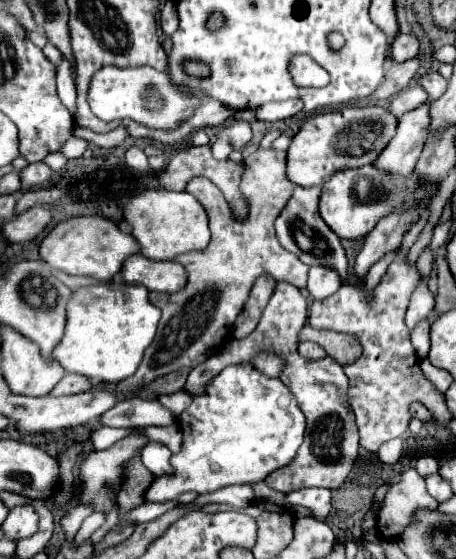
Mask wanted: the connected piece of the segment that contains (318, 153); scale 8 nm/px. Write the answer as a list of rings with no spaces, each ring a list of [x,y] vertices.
[[[380,106],[344,108],[340,112],[318,114],[308,118],[300,132],[292,138],[286,160],[286,174],[298,186],[316,186],[330,180],[336,172],[346,168],[360,168],[376,160],[396,134],[398,118]]]

